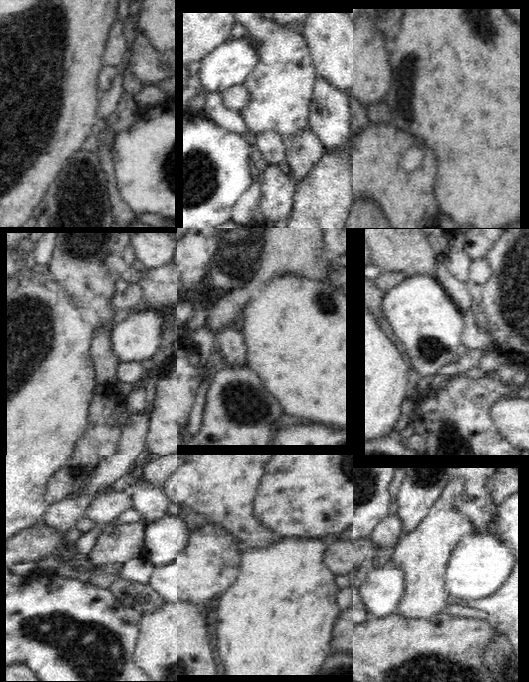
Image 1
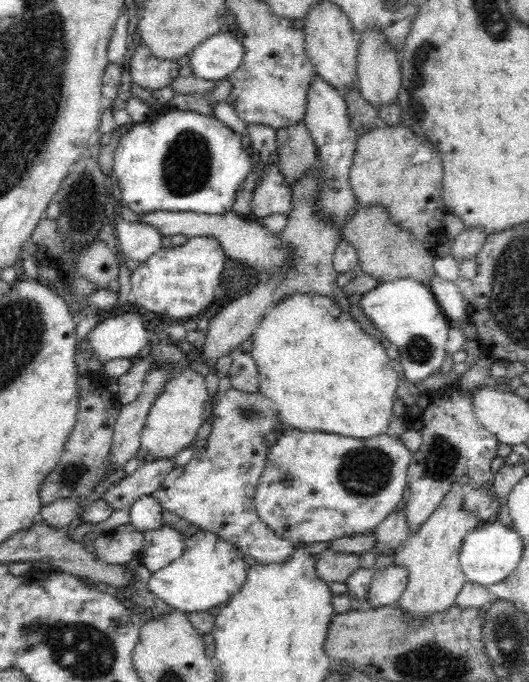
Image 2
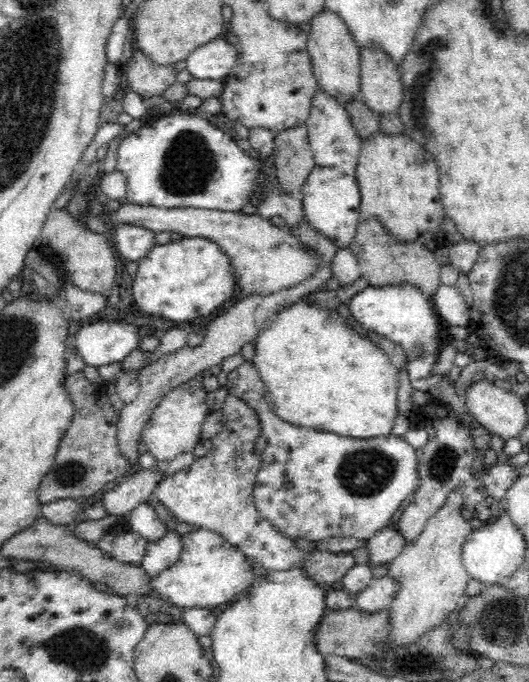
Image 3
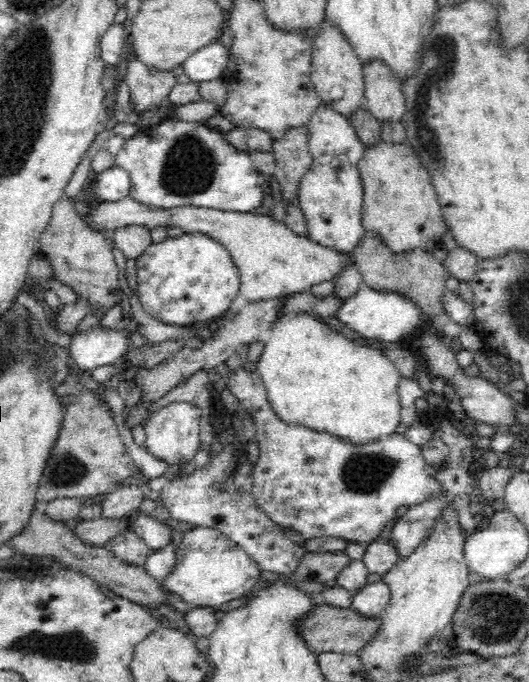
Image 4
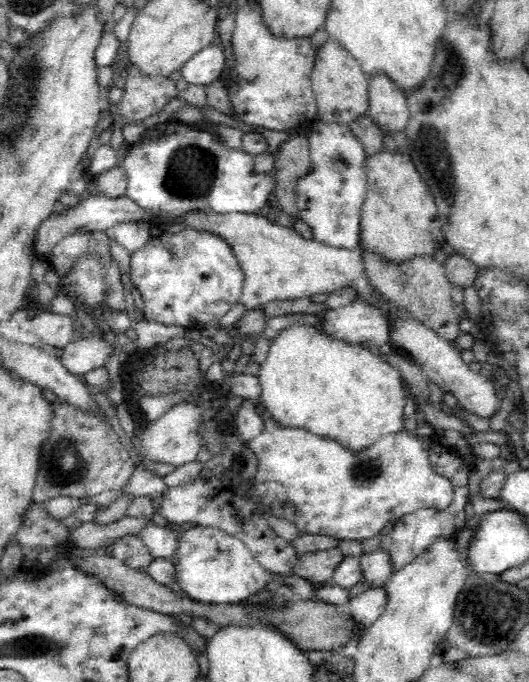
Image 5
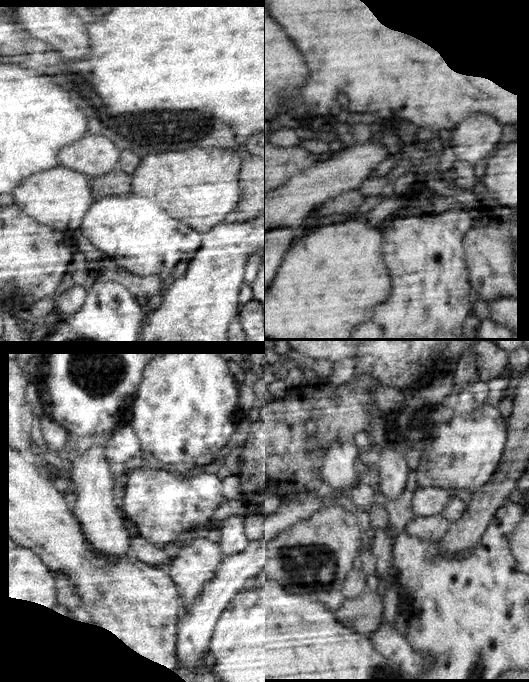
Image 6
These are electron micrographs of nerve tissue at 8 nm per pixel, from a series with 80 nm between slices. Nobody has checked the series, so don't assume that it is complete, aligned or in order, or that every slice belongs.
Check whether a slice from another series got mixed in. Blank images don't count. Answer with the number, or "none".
none

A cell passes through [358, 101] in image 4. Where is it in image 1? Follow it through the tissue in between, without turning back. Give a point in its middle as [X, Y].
[334, 41]

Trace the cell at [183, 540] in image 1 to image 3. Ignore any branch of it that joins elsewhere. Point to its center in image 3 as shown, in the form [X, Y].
[158, 557]

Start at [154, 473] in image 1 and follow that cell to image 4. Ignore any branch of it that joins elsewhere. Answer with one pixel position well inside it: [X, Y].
[121, 502]

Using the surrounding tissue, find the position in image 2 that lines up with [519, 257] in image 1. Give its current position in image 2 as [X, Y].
[507, 255]

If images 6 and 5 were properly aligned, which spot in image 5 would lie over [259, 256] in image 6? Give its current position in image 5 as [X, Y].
[349, 307]

